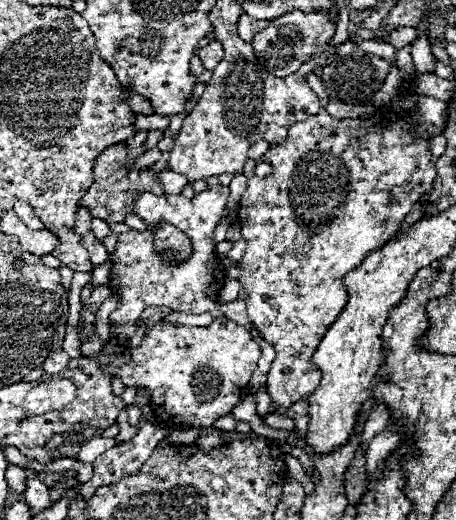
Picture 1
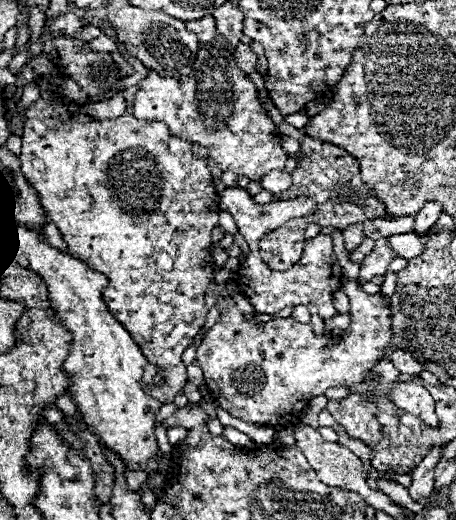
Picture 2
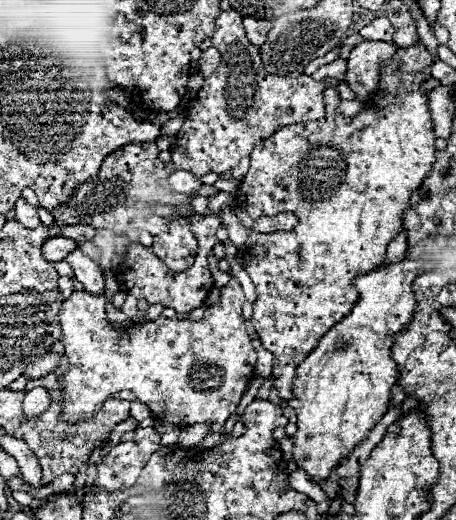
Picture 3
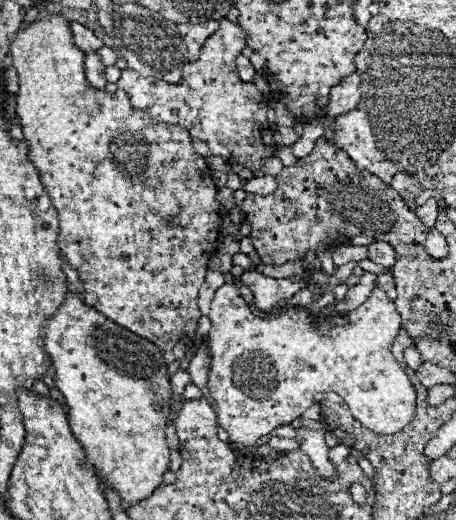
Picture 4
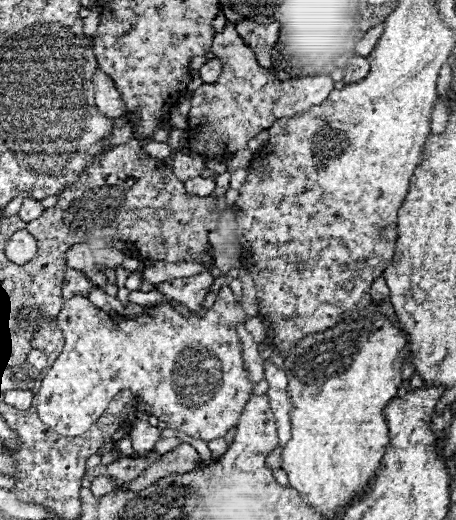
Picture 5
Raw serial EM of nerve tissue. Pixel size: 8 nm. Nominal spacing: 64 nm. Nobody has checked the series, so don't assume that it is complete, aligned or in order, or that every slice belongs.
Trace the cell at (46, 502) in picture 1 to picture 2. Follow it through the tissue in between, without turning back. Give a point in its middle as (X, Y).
(422, 477)

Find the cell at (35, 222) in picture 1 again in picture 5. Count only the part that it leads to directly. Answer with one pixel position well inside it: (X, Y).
(31, 210)

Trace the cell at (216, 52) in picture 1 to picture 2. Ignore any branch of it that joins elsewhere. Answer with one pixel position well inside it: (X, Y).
(245, 59)

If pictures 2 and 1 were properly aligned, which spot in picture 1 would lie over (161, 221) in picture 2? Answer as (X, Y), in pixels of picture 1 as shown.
(294, 221)

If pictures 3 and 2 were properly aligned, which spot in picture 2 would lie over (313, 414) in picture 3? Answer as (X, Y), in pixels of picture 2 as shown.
(142, 414)

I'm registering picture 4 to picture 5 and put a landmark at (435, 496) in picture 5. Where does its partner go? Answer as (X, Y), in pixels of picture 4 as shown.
(20, 496)

